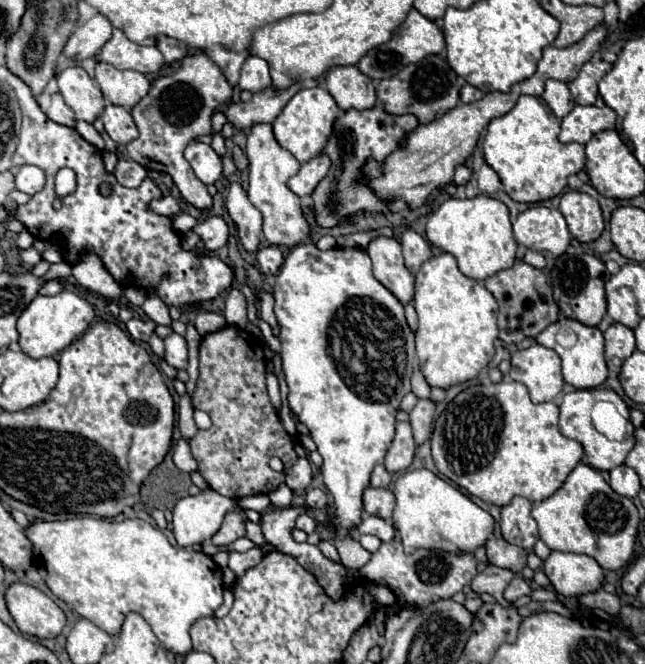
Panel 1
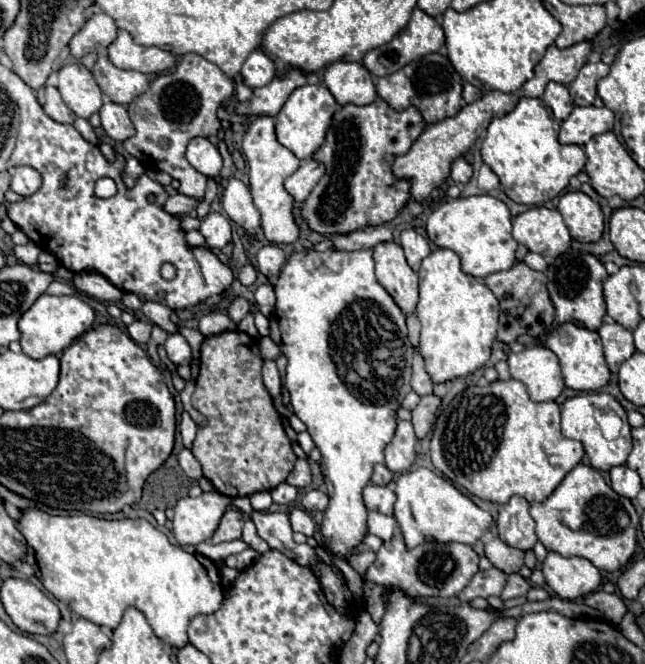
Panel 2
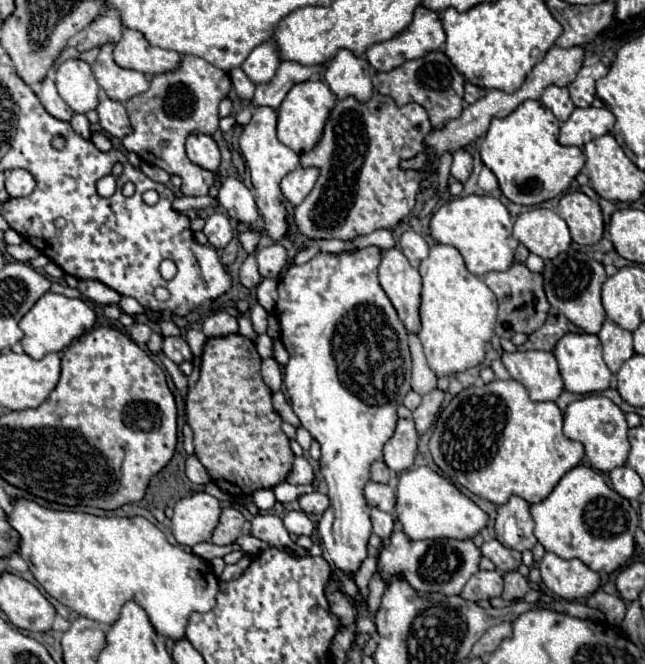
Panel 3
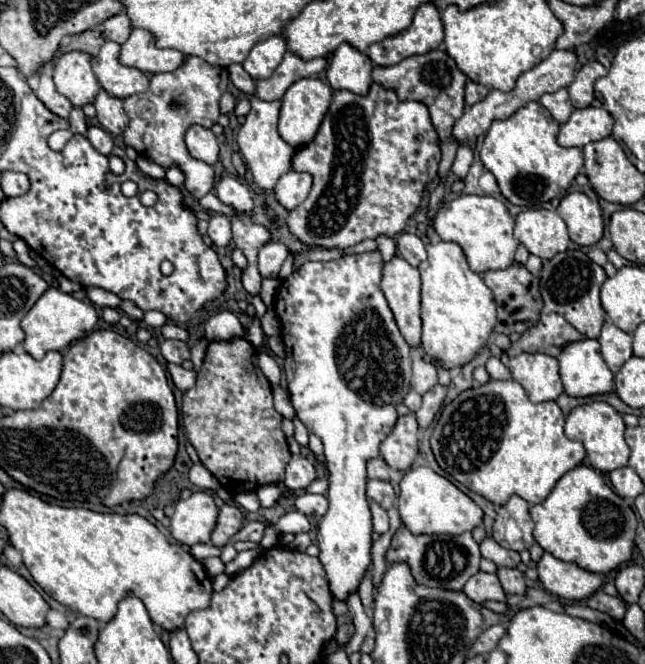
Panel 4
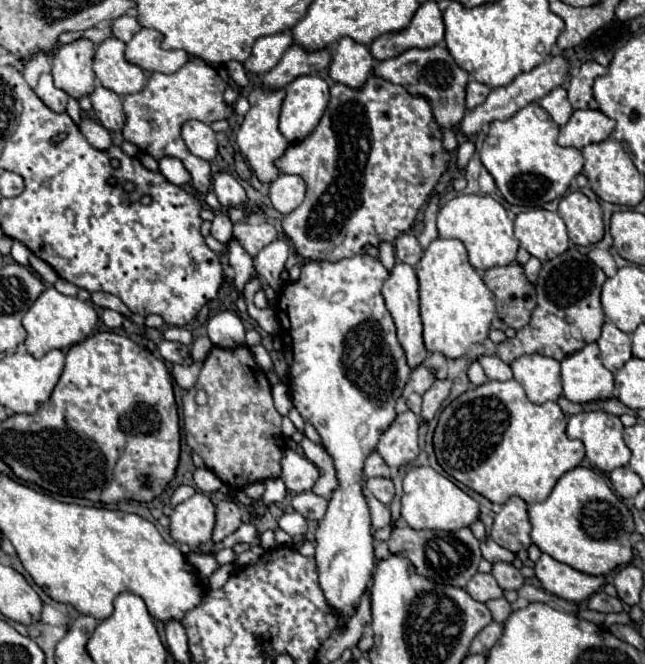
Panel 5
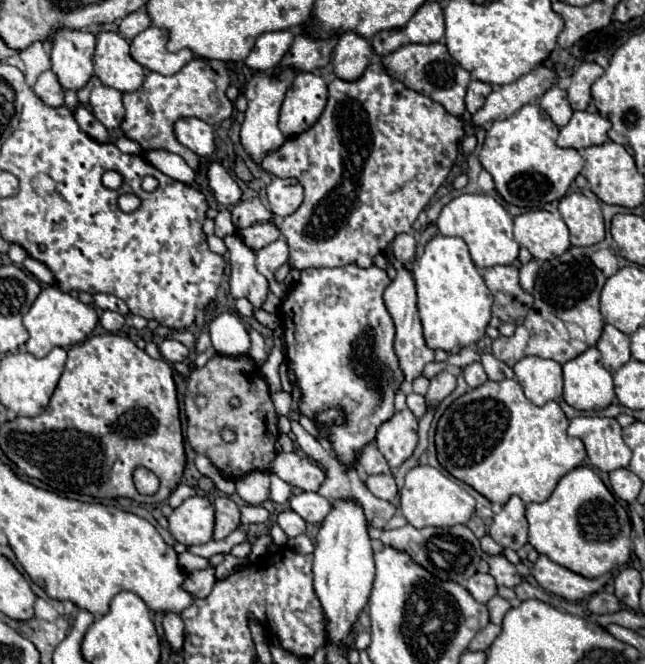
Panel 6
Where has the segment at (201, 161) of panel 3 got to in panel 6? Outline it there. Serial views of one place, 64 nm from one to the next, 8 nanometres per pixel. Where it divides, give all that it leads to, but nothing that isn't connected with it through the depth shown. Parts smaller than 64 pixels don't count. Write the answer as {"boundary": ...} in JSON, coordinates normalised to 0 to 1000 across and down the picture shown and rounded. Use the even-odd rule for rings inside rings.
{"boundary":[[[307,178],[276,181],[273,208],[310,238],[326,238],[332,232],[332,193]]]}

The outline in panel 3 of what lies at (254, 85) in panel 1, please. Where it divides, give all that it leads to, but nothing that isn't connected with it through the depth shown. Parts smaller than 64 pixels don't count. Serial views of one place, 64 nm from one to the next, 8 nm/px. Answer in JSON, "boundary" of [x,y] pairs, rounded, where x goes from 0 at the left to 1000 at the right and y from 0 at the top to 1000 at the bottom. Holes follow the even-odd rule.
{"boundary":[[[419,60],[419,63],[409,63],[409,66],[397,69],[388,78],[388,84],[375,96],[375,105],[391,120],[391,127],[412,127],[428,111],[431,96],[434,96],[431,72]]]}

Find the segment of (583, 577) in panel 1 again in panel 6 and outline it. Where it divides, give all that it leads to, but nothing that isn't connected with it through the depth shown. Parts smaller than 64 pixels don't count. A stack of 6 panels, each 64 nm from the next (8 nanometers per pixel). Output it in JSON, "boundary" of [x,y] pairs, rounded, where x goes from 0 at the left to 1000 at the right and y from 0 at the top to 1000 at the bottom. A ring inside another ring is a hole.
{"boundary":[[[837,837],[831,843],[831,849],[825,855],[825,867],[843,889],[850,889],[862,898],[871,898],[884,907],[905,904],[936,883],[933,870],[905,870],[905,867],[856,846],[850,837]]]}

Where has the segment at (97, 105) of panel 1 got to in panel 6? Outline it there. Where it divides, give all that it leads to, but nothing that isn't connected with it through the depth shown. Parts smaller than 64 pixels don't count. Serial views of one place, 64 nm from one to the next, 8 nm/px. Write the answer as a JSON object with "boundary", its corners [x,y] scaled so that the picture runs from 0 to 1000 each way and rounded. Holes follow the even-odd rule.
{"boundary":[[[90,45],[81,60],[81,108],[90,114],[96,133],[121,139],[136,127],[146,114],[143,102],[143,81],[146,81],[149,57],[130,45]]]}

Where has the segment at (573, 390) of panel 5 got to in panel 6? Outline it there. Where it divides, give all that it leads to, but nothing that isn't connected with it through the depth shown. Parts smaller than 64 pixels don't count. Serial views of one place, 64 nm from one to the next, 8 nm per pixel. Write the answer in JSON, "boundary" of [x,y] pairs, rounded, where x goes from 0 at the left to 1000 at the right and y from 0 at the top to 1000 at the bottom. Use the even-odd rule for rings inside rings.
{"boundary":[[[915,521],[902,536],[881,542],[874,560],[874,602],[896,617],[930,617],[952,605],[949,563],[930,548],[930,530]]]}

